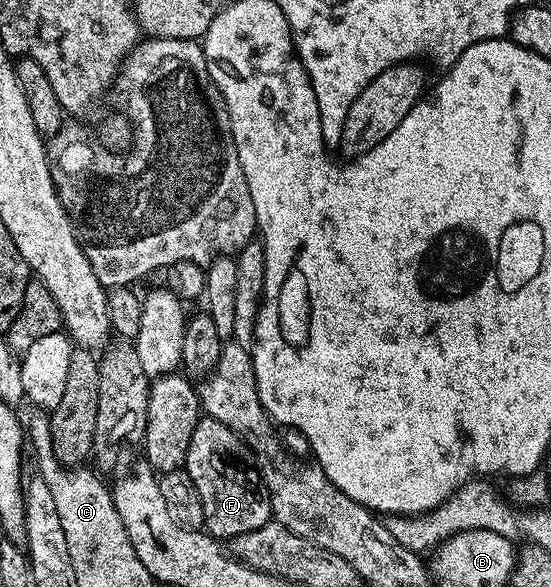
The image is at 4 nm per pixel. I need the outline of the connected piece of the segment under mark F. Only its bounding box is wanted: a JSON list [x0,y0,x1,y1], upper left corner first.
[185,417,272,540]

